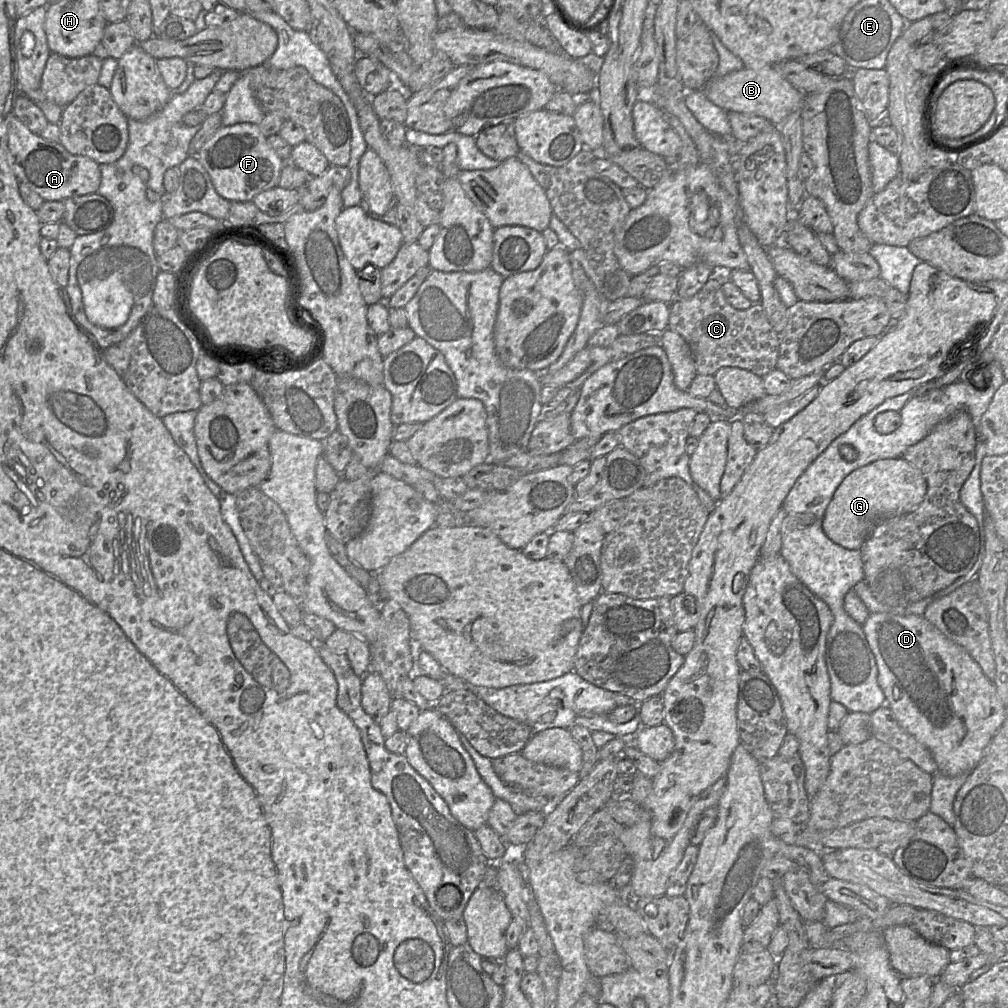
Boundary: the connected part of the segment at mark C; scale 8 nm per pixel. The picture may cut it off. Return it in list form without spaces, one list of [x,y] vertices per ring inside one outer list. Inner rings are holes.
[[[717,269],[691,298],[676,297],[671,304],[668,328],[680,334],[688,343],[697,374],[714,375],[720,368],[738,367],[763,378],[777,368],[779,334],[768,321],[760,302],[746,310],[735,309],[728,303],[722,290],[725,278],[720,271]]]

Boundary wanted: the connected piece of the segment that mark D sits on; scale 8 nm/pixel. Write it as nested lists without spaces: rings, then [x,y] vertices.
[[[869,613],[862,626],[875,657],[878,684],[885,695],[885,706],[893,712],[899,725],[931,752],[937,764],[937,773],[950,777],[970,773],[981,762],[1005,719],[1004,706],[994,682],[984,675],[962,646],[948,639],[924,615]]]

